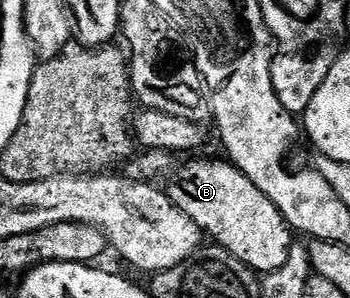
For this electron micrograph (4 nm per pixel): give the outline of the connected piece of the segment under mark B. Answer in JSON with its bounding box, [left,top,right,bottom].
[164,158,292,276]

